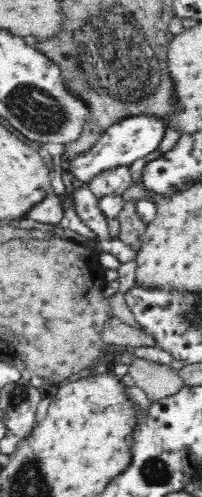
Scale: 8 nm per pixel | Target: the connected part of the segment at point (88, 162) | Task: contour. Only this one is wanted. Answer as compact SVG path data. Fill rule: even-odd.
M132 116L121 119L110 126L90 149L78 153L76 157L65 160L64 166L69 173L82 183L89 183L99 173L118 166L130 166L136 159L148 159L158 153L158 145L164 135L165 129L156 116Z

